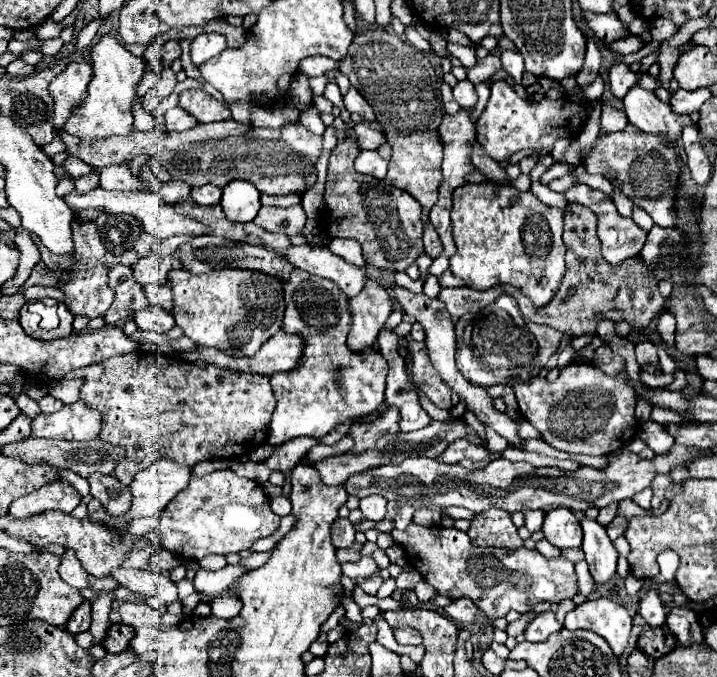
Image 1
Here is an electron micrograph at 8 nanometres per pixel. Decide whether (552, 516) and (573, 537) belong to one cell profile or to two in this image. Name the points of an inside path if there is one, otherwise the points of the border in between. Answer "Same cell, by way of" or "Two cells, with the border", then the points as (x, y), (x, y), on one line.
Same cell, by way of (562, 530)

